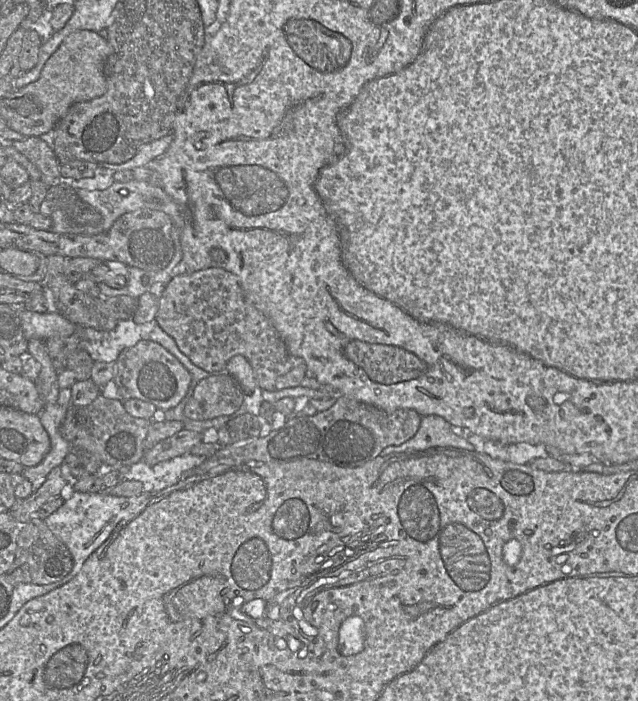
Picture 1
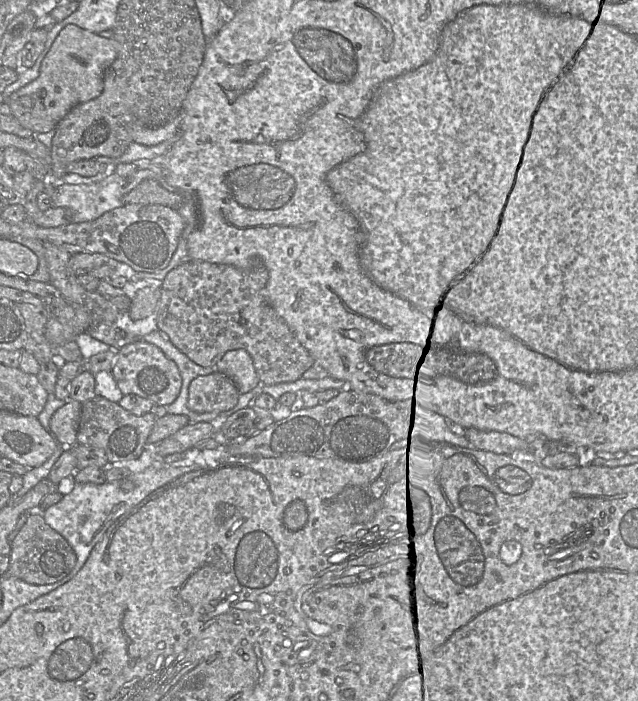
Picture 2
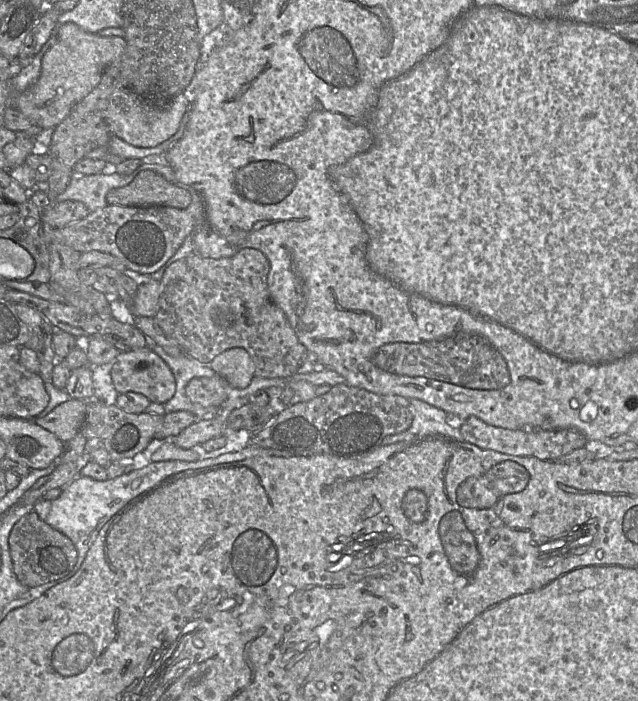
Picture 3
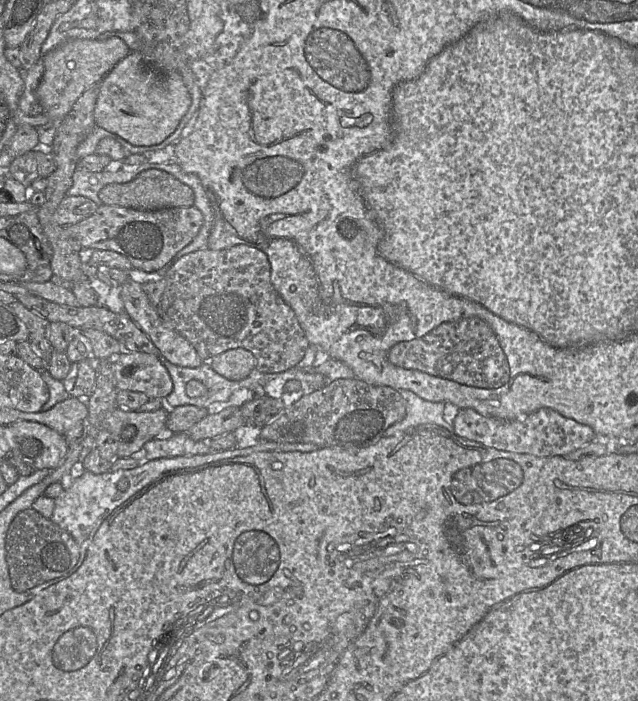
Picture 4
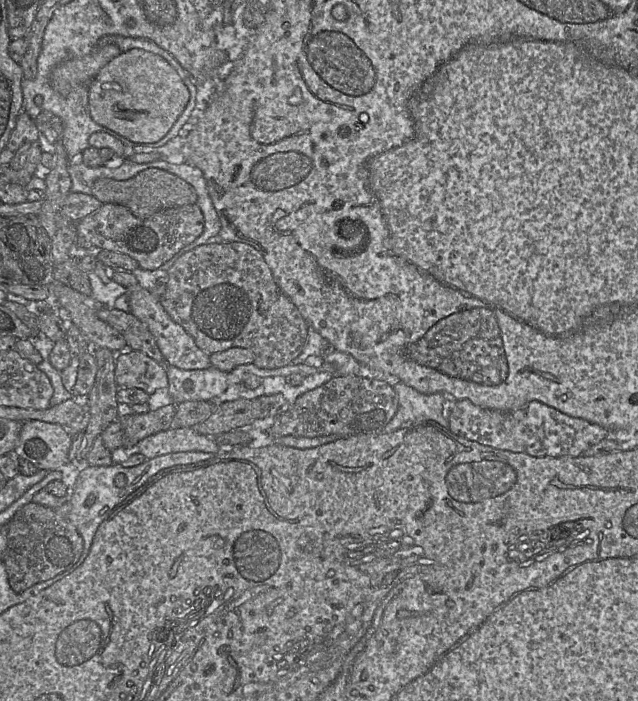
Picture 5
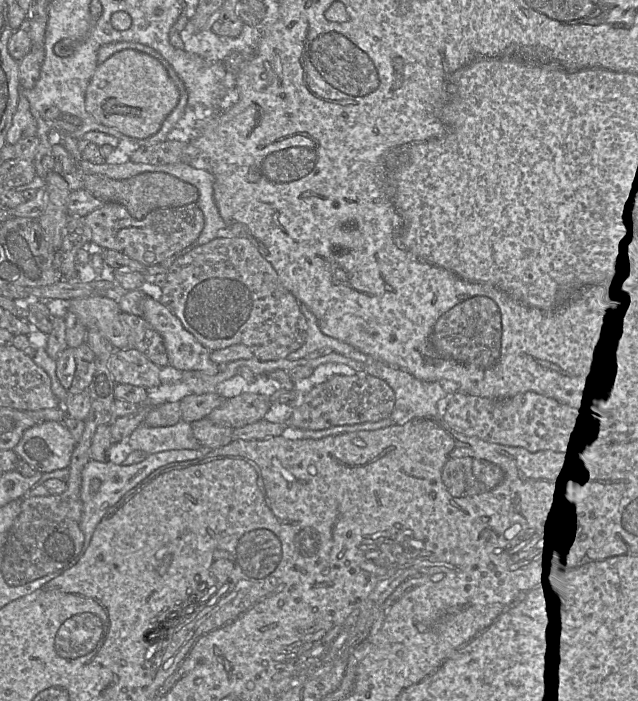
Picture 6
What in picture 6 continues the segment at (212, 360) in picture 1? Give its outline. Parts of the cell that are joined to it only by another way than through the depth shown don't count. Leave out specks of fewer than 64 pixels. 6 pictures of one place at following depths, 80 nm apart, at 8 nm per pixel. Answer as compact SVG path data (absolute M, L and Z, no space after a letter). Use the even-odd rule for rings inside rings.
M244 237L216 238L179 257L167 269L167 281L162 288L160 303L209 351L243 344L251 348L258 360L271 361L286 359L307 338L308 325L300 311L299 300L283 285L257 247Z

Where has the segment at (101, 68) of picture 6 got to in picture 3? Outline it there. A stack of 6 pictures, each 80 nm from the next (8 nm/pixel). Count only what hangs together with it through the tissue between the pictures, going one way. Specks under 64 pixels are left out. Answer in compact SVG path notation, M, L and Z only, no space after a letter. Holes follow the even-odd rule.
M116 88L109 98L106 121L113 135L136 147L154 147L169 139L177 131L189 107L183 92L165 103L141 97L128 88Z

